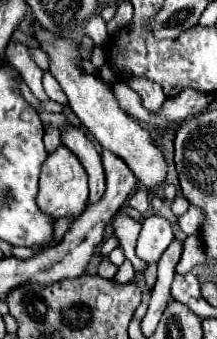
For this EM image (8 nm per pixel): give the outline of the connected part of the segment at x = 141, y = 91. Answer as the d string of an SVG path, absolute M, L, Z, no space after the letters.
M130 77L130 79L124 79L140 97L142 97L142 105L150 111L150 113L158 113L158 109L162 109L166 97L160 89L158 83L154 81L146 81L142 77Z

